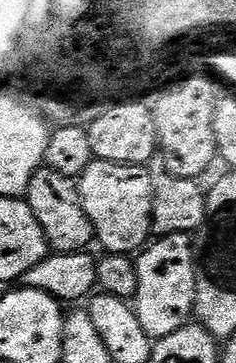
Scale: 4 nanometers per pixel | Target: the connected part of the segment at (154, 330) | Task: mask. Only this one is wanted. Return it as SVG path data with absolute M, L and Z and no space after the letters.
M188 232L167 234L150 240L135 257L137 263L137 295L135 308L143 331L160 339L182 329L194 316L197 299L197 259L195 245Z

